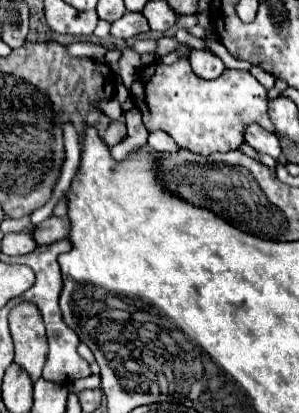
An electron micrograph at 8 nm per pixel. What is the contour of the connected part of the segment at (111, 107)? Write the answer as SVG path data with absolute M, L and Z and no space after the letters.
M109 100L109 102L103 102L103 108L101 108L111 120L119 120L123 116L121 112L121 104L117 100Z

